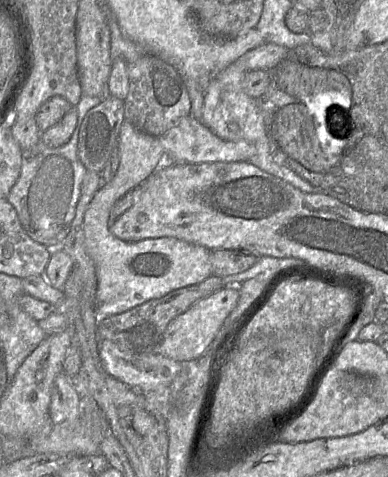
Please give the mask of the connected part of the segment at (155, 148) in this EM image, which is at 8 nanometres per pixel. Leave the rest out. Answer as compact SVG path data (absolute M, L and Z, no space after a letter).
M128 120L121 126L118 148L118 170L114 178L96 192L83 221L85 248L96 269L96 312L99 318L123 313L174 290L199 284L212 275L212 251L203 246L172 237L126 242L112 234L110 211L113 205L142 184L165 161L165 151L158 137L140 131Z

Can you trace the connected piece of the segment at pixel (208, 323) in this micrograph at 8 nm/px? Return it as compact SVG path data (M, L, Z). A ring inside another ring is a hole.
M224 287L192 305L187 311L174 318L167 326L158 354L177 362L200 358L215 340L225 319L236 307L239 299L239 287Z

